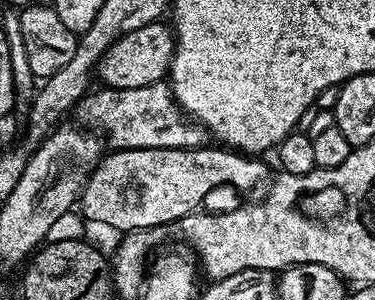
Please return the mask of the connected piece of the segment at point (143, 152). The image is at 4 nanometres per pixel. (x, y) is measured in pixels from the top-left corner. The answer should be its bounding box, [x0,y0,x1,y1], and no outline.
[81,145,268,233]

